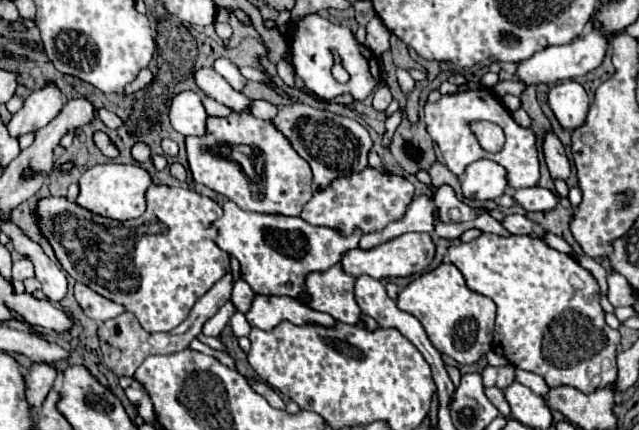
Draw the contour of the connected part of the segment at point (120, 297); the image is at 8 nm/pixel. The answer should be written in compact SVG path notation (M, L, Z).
M149 186L147 210L137 220L117 222L81 208L67 198L41 198L33 208L41 234L53 246L53 252L61 268L81 284L87 284L93 292L105 296L111 302L125 306L135 314L147 332L169 332L187 320L193 304L223 276L229 272L229 256L215 244L215 220L223 216L217 202L187 188Z

